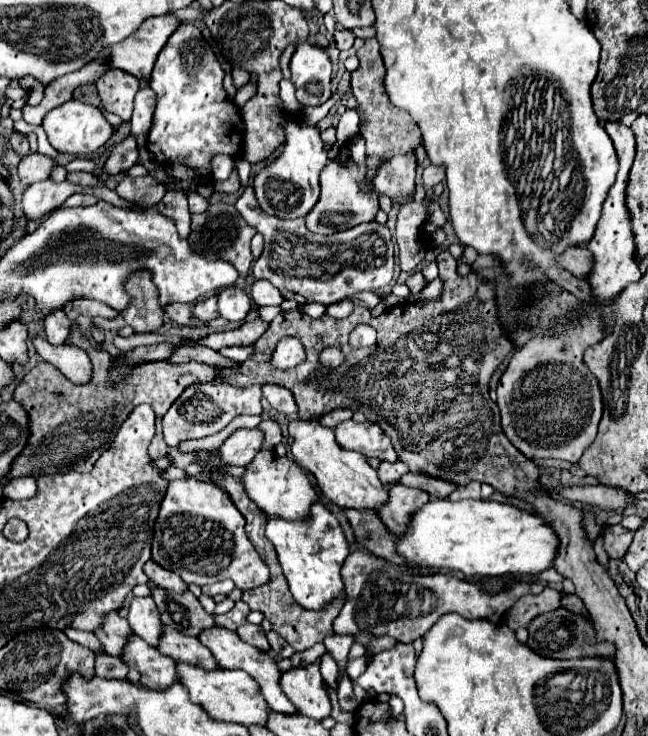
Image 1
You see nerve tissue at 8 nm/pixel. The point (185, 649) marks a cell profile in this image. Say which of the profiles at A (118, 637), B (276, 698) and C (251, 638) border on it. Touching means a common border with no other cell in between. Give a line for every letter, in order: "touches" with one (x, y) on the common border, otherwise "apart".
A: apart
B: touches (209, 650)
C: apart

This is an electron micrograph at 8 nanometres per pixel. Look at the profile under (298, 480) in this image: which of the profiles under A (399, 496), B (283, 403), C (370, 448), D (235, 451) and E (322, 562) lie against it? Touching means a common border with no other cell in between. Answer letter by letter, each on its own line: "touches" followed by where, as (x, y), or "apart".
A: apart
B: apart
C: apart
D: touches (254, 458)
E: touches (294, 519)

